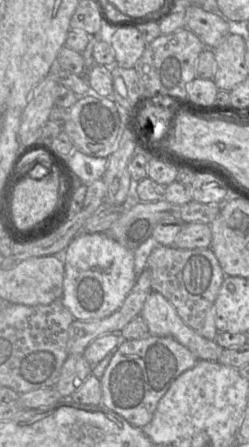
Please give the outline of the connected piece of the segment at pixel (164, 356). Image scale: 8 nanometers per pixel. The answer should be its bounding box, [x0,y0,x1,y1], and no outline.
[100,335,198,428]

